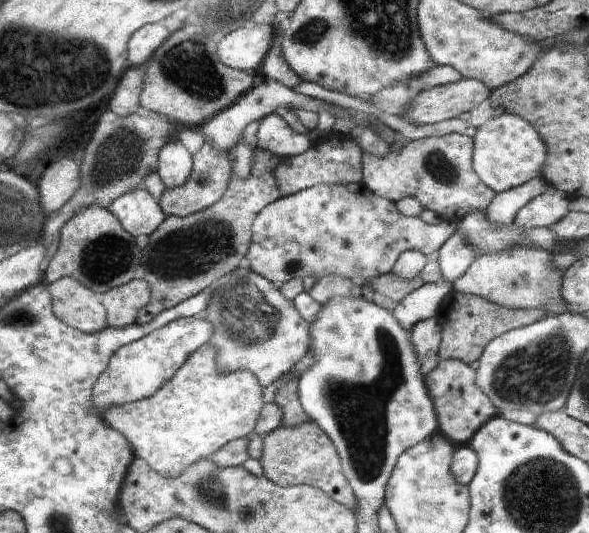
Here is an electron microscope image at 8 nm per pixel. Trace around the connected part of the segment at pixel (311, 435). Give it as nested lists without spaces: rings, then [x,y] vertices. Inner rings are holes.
[[[310,421],[294,428],[278,427],[263,436],[260,461],[263,477],[279,487],[313,486],[327,493],[335,503],[344,505],[356,513],[357,501],[354,489],[343,472],[342,457],[333,441],[318,425]]]

